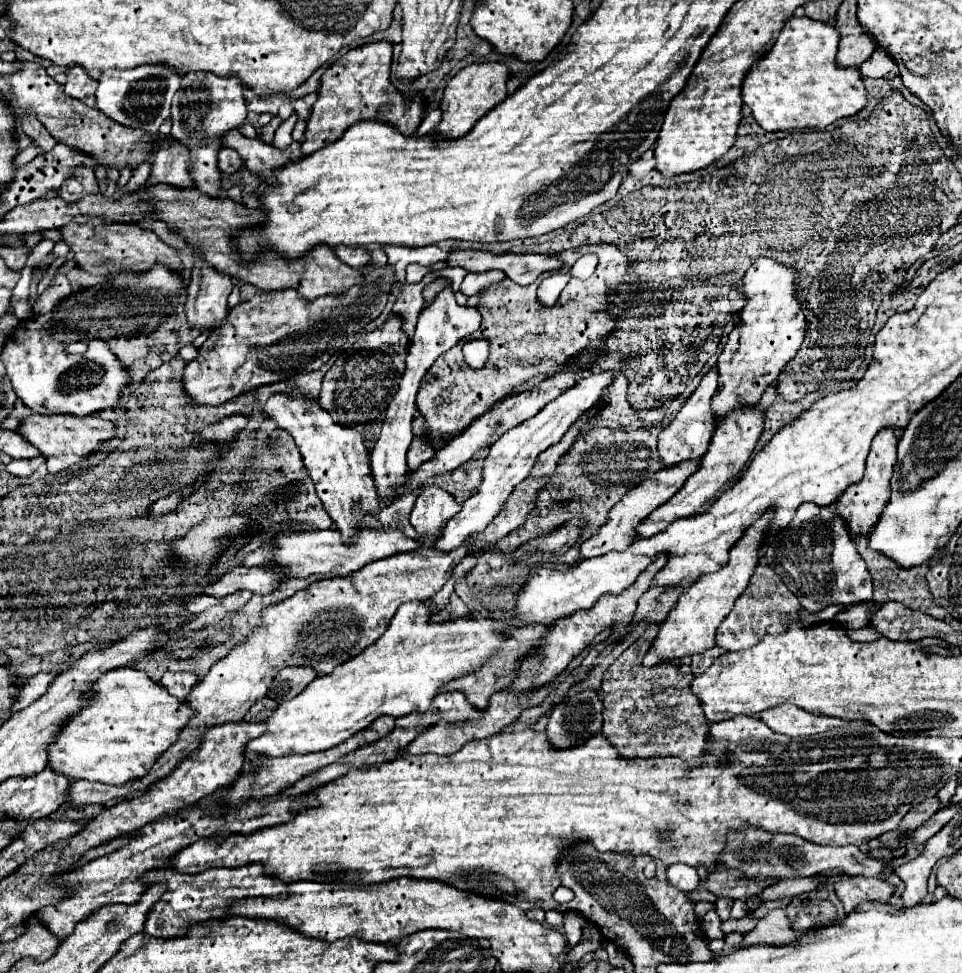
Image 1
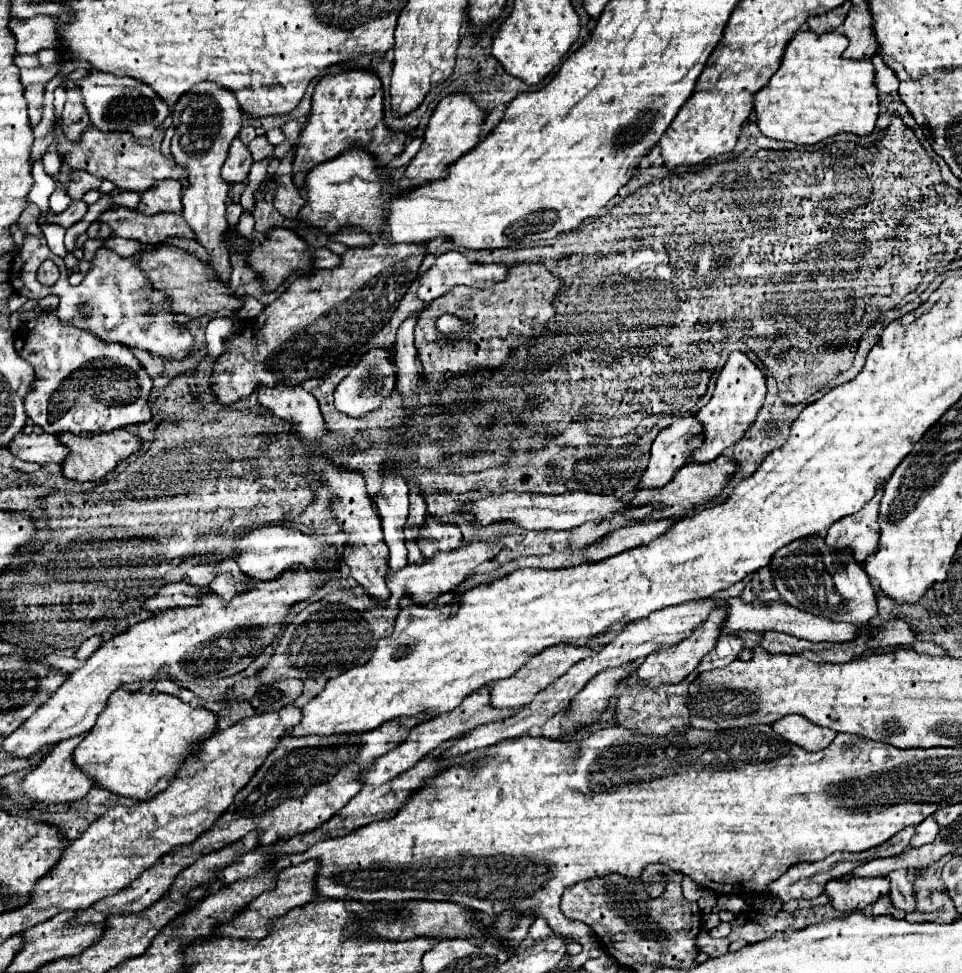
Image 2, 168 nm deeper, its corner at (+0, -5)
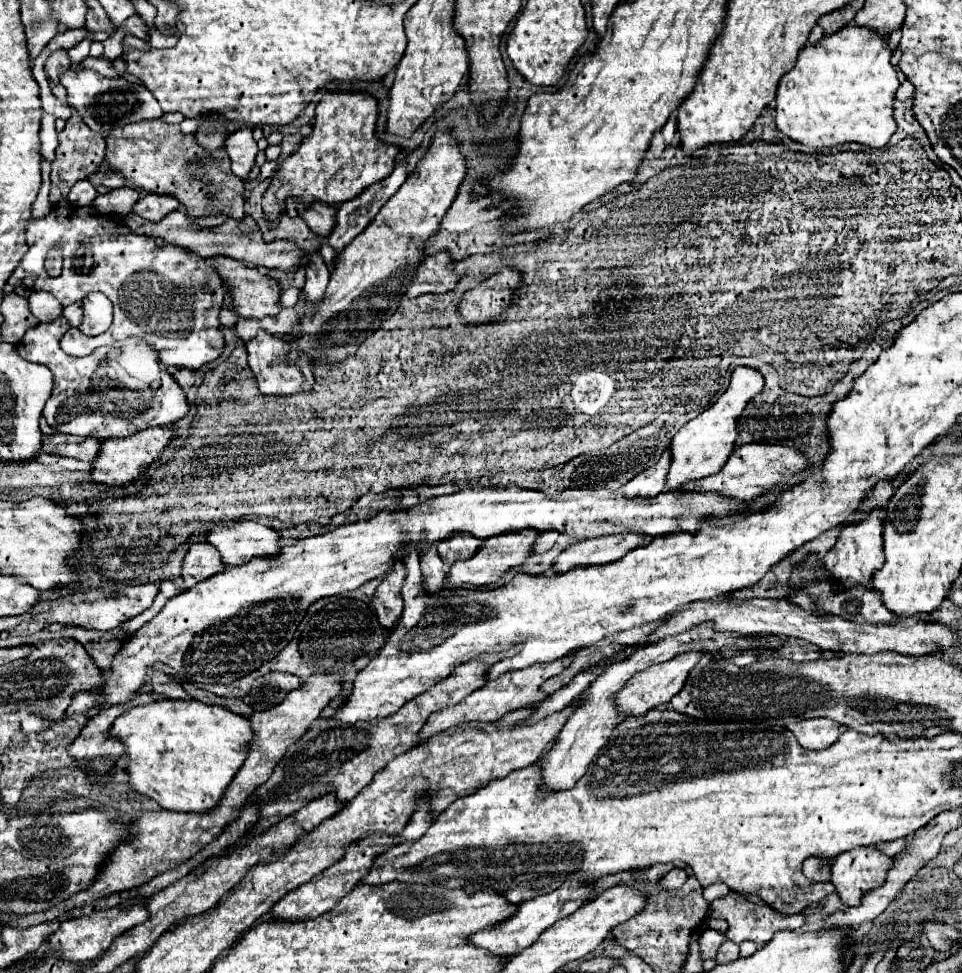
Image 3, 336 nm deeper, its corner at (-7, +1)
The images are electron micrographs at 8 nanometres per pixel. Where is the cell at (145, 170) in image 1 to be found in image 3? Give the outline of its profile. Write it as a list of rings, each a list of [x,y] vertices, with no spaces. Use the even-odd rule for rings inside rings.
[[[120,187],[120,189],[112,189],[106,195],[98,195],[92,201],[92,207],[96,207],[96,211],[100,211],[102,215],[128,215],[134,207],[134,203],[140,199],[140,193],[132,187]]]

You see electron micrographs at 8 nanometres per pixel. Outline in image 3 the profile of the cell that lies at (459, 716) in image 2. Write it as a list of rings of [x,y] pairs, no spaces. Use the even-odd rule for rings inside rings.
[[[556,659],[552,663],[538,663],[538,665],[532,665],[532,667],[526,667],[526,669],[520,669],[520,671],[508,671],[504,675],[500,675],[500,679],[476,689],[472,695],[468,695],[464,701],[460,701],[460,705],[452,705],[452,707],[446,707],[446,709],[440,709],[436,713],[432,713],[426,721],[426,725],[422,727],[422,731],[418,733],[420,741],[426,741],[428,737],[440,733],[440,731],[446,731],[450,727],[458,727],[462,723],[470,723],[470,721],[498,721],[504,713],[510,713],[514,709],[522,709],[530,703],[538,703],[538,701],[544,701],[546,699],[546,693],[540,691],[540,685],[550,679],[552,675],[558,675],[564,667],[568,665],[568,659]]]

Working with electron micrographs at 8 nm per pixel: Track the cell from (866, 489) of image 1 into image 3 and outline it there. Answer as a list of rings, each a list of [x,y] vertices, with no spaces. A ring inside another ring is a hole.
[[[872,509],[866,519],[850,525],[842,525],[836,545],[826,553],[824,565],[830,571],[830,575],[842,585],[842,587],[854,587],[854,585],[868,585],[874,571],[884,565],[884,547],[882,547],[882,519],[880,509]]]

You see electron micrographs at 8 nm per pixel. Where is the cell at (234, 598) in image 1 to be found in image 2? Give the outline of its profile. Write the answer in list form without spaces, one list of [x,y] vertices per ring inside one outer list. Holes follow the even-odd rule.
[[[223,559],[215,567],[215,577],[209,587],[227,601],[233,597],[233,593],[237,593],[237,589],[241,589],[241,581],[247,581],[247,577],[241,573],[241,569],[237,569],[237,563],[233,559]]]

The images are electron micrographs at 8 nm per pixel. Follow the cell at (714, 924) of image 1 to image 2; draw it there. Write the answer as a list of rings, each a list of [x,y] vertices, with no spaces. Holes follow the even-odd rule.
[[[701,931],[697,937],[697,949],[709,957],[719,957],[729,951],[731,941],[729,939],[713,939],[707,931]]]

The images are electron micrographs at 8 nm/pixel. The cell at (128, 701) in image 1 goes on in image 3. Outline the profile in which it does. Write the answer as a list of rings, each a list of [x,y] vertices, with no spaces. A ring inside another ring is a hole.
[[[162,699],[122,713],[110,727],[108,735],[120,741],[130,757],[128,787],[140,795],[152,797],[160,807],[170,811],[202,813],[218,805],[234,773],[246,759],[246,745],[252,739],[250,721],[218,705],[206,705],[196,699]]]

